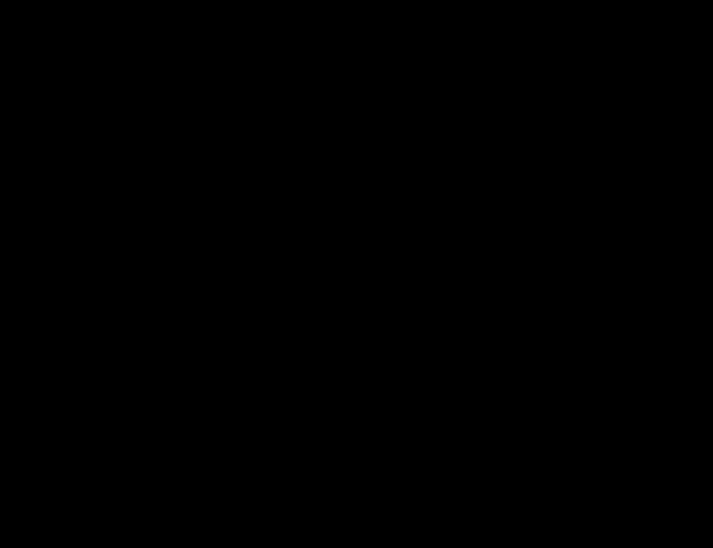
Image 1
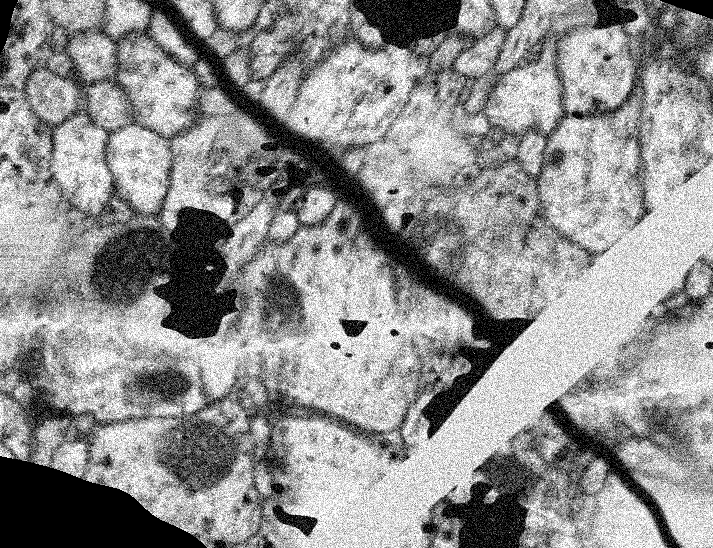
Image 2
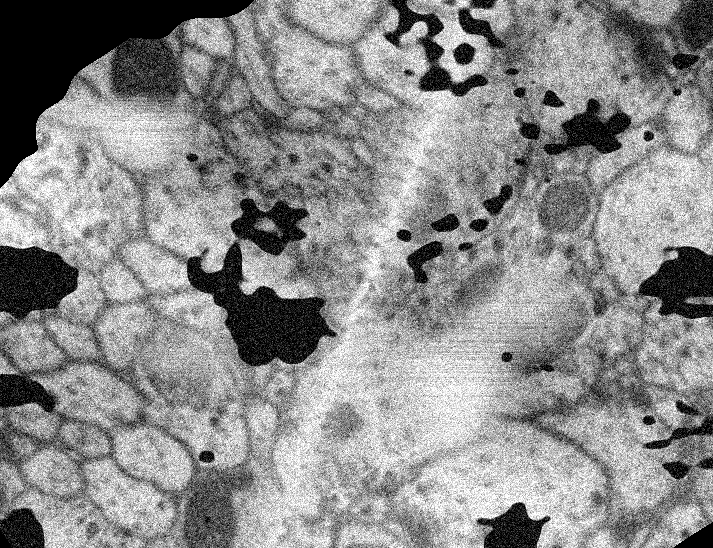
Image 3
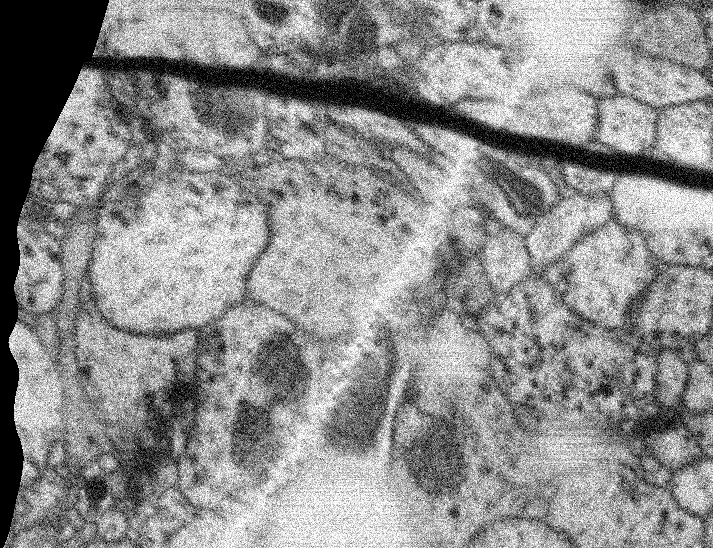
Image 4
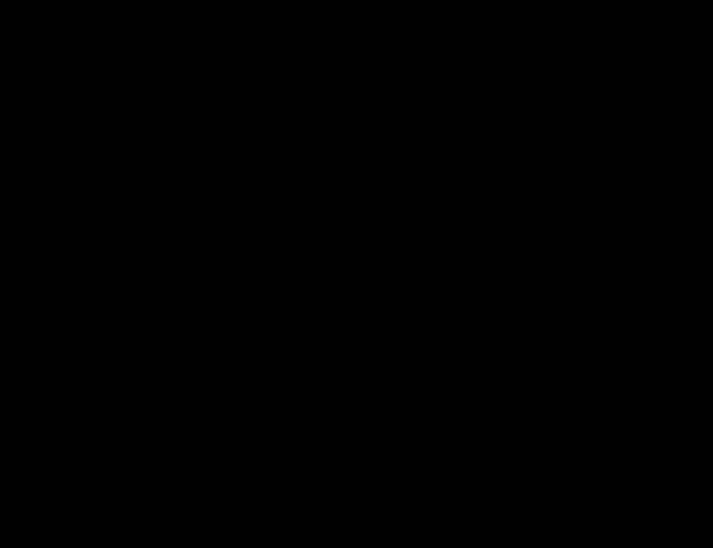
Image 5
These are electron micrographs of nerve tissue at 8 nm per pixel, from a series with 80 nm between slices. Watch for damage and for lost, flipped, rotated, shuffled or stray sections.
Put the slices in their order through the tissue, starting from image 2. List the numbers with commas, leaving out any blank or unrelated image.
2, 3, 4

